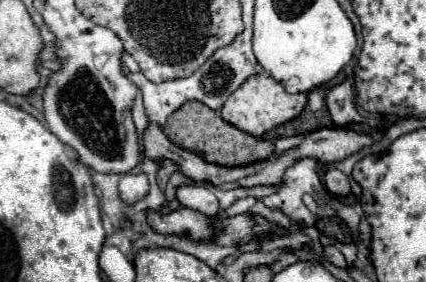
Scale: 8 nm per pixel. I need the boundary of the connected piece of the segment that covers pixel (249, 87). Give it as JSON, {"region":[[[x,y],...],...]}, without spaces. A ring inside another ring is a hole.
{"region":[[[257,74],[247,78],[225,102],[225,106],[221,108],[221,116],[225,118],[225,122],[237,126],[239,130],[251,134],[251,136],[263,136],[265,132],[269,132],[275,126],[281,126],[293,118],[297,118],[301,114],[301,110],[307,104],[307,94],[289,94],[285,92],[285,88],[275,82],[269,74]]]}

